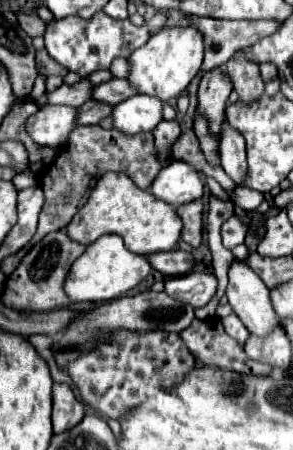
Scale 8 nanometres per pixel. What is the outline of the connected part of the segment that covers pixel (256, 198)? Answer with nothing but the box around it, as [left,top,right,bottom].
[233,186,265,210]

